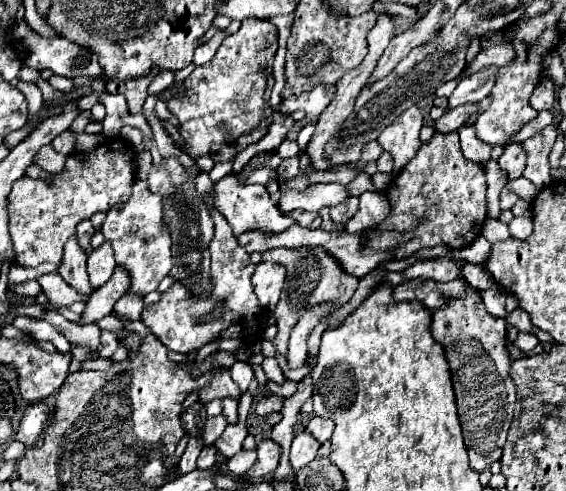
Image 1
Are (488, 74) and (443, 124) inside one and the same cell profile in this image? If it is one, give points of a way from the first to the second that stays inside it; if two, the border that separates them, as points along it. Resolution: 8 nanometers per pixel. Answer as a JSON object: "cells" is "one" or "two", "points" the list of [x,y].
{"cells":"two","points":[[447,110],[452,110],[453,108],[457,108],[457,106],[462,106],[463,104],[478,103]]}

